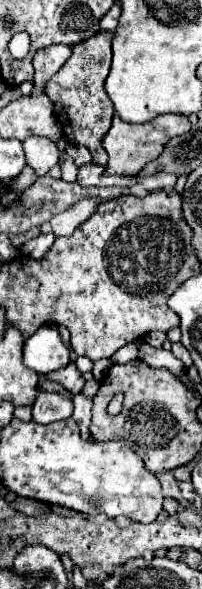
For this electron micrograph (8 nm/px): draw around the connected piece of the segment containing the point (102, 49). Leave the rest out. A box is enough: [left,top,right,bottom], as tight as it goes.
[46,33,114,165]

